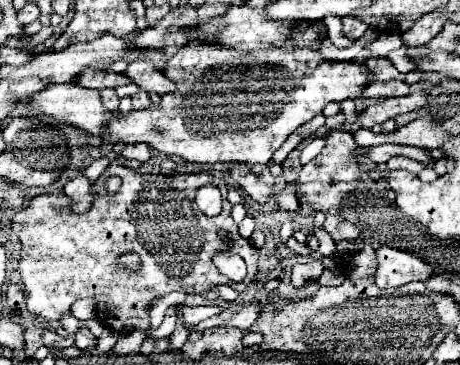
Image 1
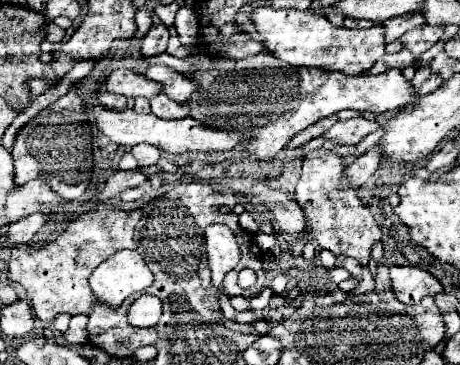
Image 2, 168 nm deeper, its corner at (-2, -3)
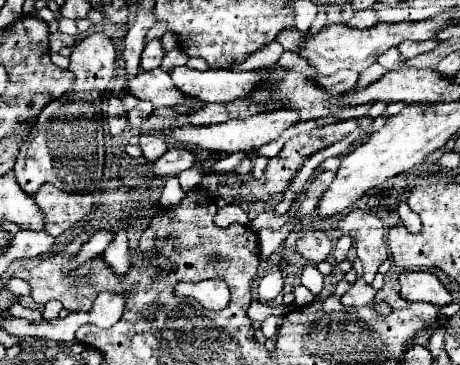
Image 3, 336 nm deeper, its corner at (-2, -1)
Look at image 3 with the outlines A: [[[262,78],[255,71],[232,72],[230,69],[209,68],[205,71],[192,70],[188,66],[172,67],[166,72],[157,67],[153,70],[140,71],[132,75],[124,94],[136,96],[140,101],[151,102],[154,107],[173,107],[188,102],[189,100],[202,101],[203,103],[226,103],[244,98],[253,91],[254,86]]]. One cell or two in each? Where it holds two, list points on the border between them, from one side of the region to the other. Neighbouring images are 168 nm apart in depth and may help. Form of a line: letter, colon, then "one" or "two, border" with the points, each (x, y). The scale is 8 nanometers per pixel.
A: two, border (169, 72), (170, 80), (187, 99)

